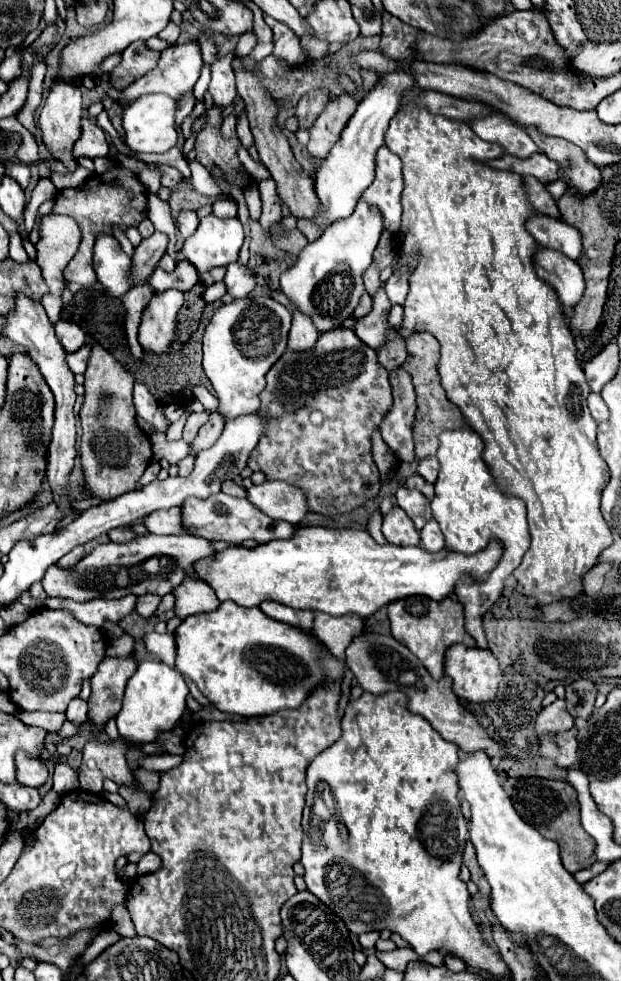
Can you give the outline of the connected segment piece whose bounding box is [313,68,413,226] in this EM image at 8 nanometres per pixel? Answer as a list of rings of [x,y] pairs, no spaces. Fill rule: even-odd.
[[[401,68],[397,72],[391,72],[389,76],[383,76],[381,82],[383,86],[371,90],[365,96],[365,100],[357,106],[357,112],[347,122],[345,130],[341,132],[341,138],[335,142],[335,146],[329,150],[329,154],[315,170],[313,184],[315,194],[319,198],[319,212],[313,218],[313,224],[317,226],[329,226],[341,218],[351,216],[363,190],[373,182],[375,154],[385,144],[385,132],[389,128],[389,122],[399,110],[401,88],[413,84],[413,78],[409,76],[409,72],[405,72],[405,68]]]

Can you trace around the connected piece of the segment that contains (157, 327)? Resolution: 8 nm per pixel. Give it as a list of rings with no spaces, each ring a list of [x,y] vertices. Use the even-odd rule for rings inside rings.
[[[179,290],[155,294],[143,310],[139,324],[139,344],[153,354],[169,352],[177,334],[177,312],[183,306]]]

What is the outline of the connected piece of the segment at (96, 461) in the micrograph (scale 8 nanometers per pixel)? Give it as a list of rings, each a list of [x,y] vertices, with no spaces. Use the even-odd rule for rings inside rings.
[[[93,344],[85,372],[85,400],[81,406],[81,464],[85,482],[95,496],[113,500],[135,490],[137,480],[151,460],[151,442],[137,426],[133,406],[133,376],[99,344]]]

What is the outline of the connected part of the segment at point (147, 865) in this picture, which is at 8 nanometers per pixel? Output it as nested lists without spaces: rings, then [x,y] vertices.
[[[147,852],[139,862],[137,862],[137,874],[151,874],[161,868],[161,858],[153,852]]]

